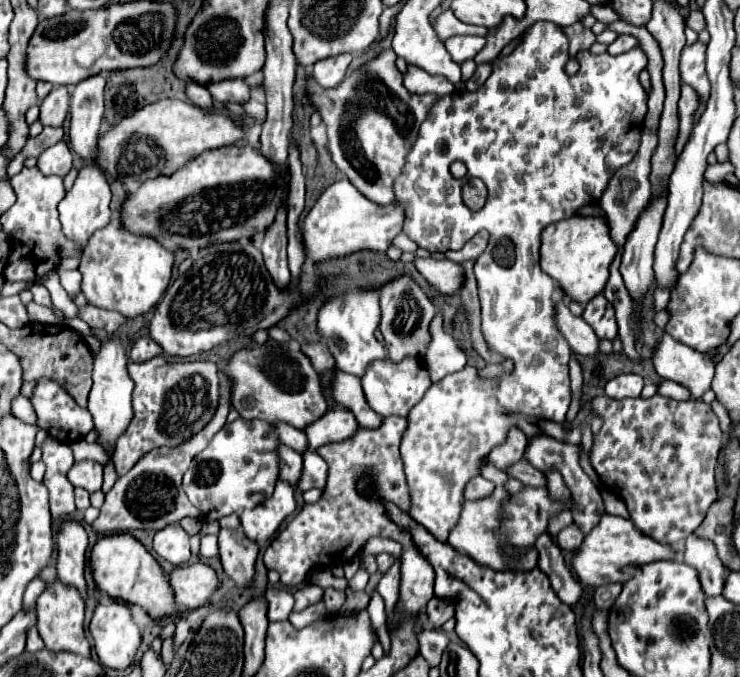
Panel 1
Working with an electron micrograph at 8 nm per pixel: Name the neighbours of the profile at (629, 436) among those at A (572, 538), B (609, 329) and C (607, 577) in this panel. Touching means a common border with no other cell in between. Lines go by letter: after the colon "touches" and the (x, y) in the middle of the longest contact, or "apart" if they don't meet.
A: apart
B: apart
C: touches (649, 535)

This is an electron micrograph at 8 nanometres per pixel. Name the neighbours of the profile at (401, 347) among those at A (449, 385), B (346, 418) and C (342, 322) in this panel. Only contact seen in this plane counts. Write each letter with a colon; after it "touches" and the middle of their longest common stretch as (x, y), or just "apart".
A: apart
B: apart
C: touches (380, 309)

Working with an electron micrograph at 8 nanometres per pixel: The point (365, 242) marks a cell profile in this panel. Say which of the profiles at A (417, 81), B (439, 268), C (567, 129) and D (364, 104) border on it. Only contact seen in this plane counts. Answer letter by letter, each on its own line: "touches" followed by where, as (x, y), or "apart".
A: apart
B: apart
C: touches (402, 214)
D: touches (361, 193)

